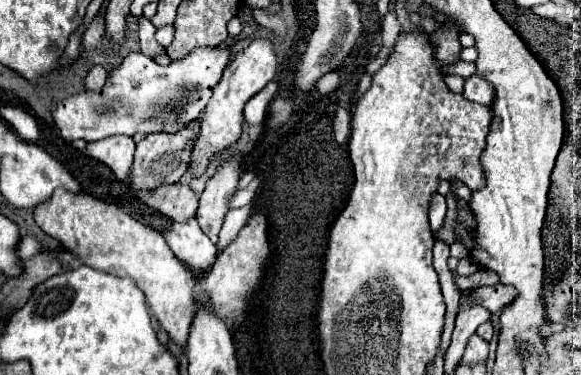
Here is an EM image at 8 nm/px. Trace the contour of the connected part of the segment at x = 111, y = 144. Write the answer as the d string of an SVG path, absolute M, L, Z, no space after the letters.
M126 135L106 137L86 145L86 155L112 169L119 181L125 181L134 158L134 139Z

